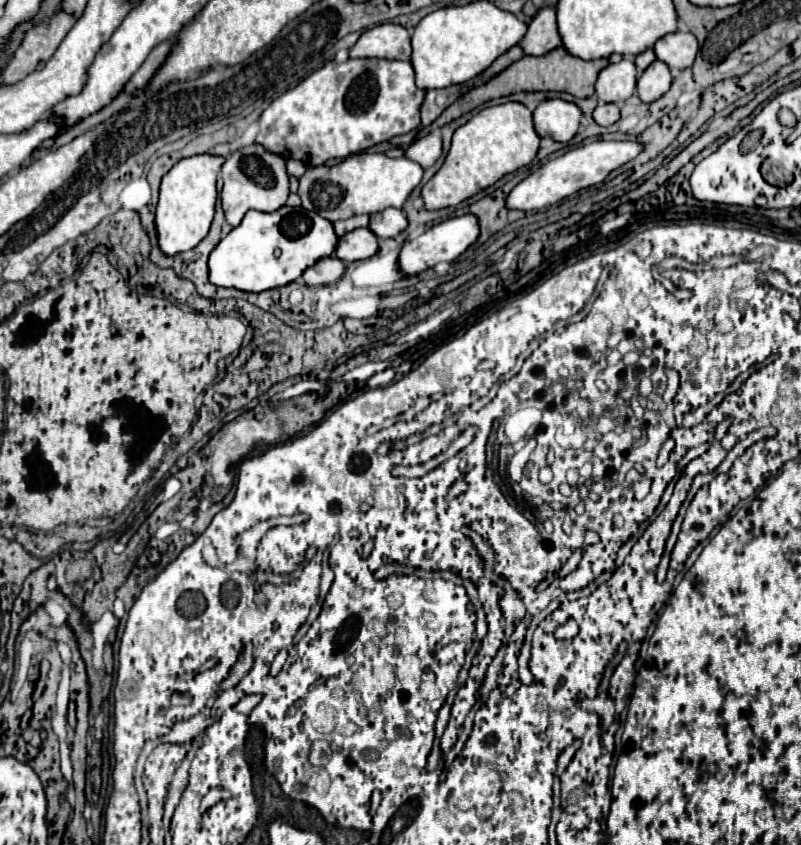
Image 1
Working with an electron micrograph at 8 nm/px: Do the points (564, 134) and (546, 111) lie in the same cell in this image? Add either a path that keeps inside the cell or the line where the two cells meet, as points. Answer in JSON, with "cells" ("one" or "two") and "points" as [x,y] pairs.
{"cells":"one","points":[[553,120]]}

